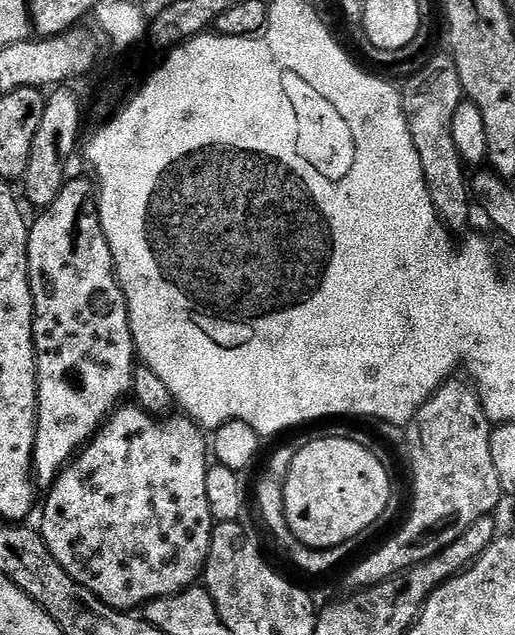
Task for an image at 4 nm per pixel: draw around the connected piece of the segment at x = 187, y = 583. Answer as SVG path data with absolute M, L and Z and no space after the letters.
M134 403L127 404L104 421L102 429L51 486L41 532L53 559L81 587L93 591L109 607L135 611L138 605L145 607L150 601L174 597L192 588L198 577L200 580L207 567L211 531L217 522L209 511L209 495L205 495L209 441L203 438L204 430L186 415L160 419Z

